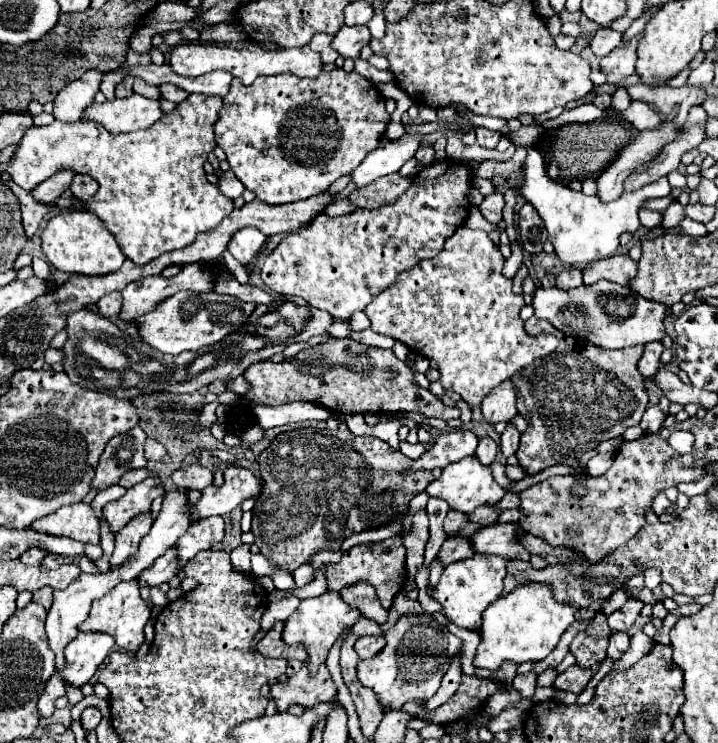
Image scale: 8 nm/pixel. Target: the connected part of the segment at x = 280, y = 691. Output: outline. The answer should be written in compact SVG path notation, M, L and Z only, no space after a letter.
M308 664L290 676L286 682L270 686L270 698L276 702L276 712L288 712L292 704L312 708L320 702L328 702L336 696L336 686L330 678L328 668L322 664L314 676L308 674Z

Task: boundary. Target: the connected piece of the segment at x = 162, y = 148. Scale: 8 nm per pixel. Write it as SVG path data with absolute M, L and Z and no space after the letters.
M190 94L172 112L164 114L164 118L156 122L156 126L150 126L148 130L120 134L120 136L112 136L108 130L104 130L104 126L96 122L84 122L84 120L70 122L70 124L54 120L50 126L40 126L40 128L32 126L24 134L20 148L14 154L14 162L6 166L6 172L20 188L28 192L32 192L38 184L42 184L52 174L64 168L74 168L78 170L78 174L88 174L96 178L100 184L98 194L94 194L84 204L84 208L96 214L102 220L102 224L114 234L116 242L120 244L120 250L128 260L132 260L136 266L144 266L164 252L180 250L192 244L196 234L218 226L222 218L226 218L234 210L232 200L220 194L218 188L206 180L202 168L208 154L216 148L214 122L218 118L220 108L222 108L220 98Z

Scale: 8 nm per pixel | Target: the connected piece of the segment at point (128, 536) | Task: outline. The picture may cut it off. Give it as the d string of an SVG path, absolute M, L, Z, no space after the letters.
M138 514L136 518L132 518L132 522L128 522L114 540L114 554L110 558L110 566L116 568L120 566L124 560L128 560L130 556L134 556L138 552L138 544L140 540L148 534L148 530L152 528L152 514Z

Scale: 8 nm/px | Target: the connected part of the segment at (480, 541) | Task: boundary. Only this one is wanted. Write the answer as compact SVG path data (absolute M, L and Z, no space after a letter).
M492 524L488 528L482 528L470 536L472 548L476 554L482 556L504 556L504 558L518 558L518 560L530 560L530 554L522 544L516 540L516 532L520 532L520 524Z

